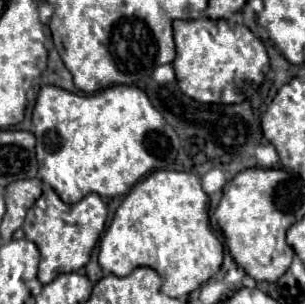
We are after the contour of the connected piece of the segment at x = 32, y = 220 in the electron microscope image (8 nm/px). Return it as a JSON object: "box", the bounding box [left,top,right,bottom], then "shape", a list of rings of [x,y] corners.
{"box":[23,184,107,284],"shape":[[[43,184],[41,198],[33,204],[23,222],[25,238],[35,242],[41,252],[37,274],[39,282],[49,284],[57,274],[77,272],[79,268],[83,268],[89,262],[89,256],[105,228],[105,220],[107,220],[107,206],[99,194],[87,194],[77,204],[65,204],[51,186]]]}

